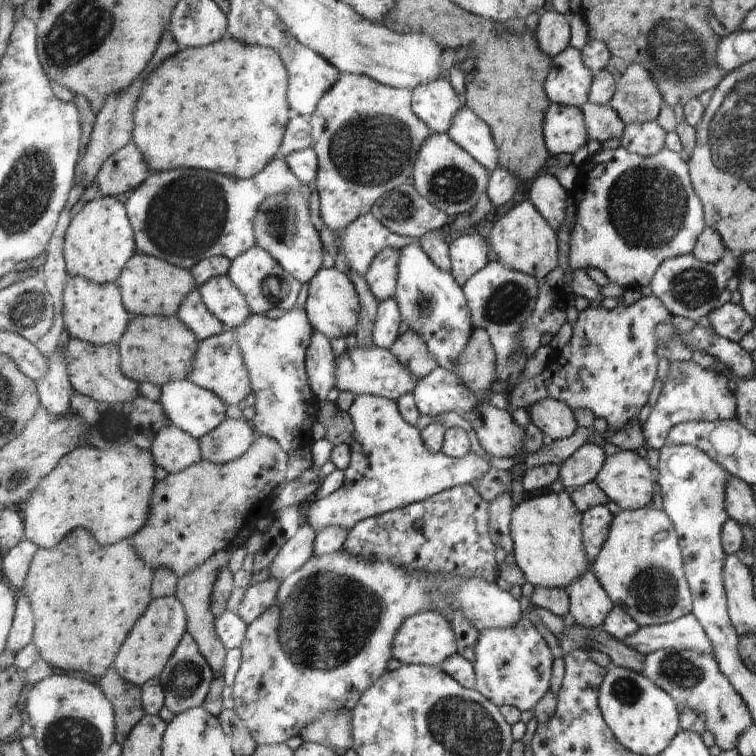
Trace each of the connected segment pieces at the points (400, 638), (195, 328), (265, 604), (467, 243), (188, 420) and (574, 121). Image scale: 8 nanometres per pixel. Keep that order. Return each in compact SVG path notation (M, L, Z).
M423 610L409 617L396 632L395 659L405 664L440 666L458 652L456 634L448 620L436 611Z
M192 290L188 294L176 317L195 335L197 340L221 334L225 328L221 321L206 309L198 290Z
M269 578L265 582L256 583L246 590L244 598L238 606L238 616L246 626L252 624L254 620L257 620L273 606L280 586L281 581L279 579Z
M467 231L458 236L450 246L451 270L456 283L463 287L490 262L489 246L477 231Z
M188 378L169 381L167 385L163 385L158 402L162 406L169 424L186 431L196 440L207 436L212 430L220 426L224 422L224 418L226 418L226 404L224 404L223 400L211 391L189 382Z
M552 103L544 122L544 139L547 140L548 151L554 157L563 153L573 156L588 140L584 122L584 114L577 107Z

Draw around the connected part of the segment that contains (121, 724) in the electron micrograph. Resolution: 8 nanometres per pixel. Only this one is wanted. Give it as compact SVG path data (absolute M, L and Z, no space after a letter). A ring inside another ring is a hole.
M113 667L98 681L114 706L115 742L123 745L134 727L149 716L144 711L143 686L128 683Z

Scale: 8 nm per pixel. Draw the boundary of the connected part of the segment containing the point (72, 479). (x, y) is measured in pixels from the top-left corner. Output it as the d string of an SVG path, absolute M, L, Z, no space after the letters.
M82 445L68 452L47 476L44 476L31 493L30 500L24 506L26 539L36 547L52 549L73 532L76 526L92 530L100 544L114 544L128 536L134 536L150 518L152 492L154 490L154 468L148 452L136 446L114 447L112 449L96 449Z

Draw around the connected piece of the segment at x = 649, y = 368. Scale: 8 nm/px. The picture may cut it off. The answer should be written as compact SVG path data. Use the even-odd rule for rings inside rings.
M653 295L647 298L640 298L632 306L619 304L614 310L606 310L601 305L598 308L586 308L578 314L578 321L573 326L572 338L570 342L559 351L554 351L546 369L531 380L524 380L516 386L516 390L511 394L511 406L528 409L534 408L542 400L552 398L567 404L572 412L576 409L590 410L596 419L604 418L609 428L617 431L624 430L630 420L636 419L642 406L646 404L650 390L656 380L656 366L658 362L665 358L669 363L689 362L692 360L691 350L680 343L677 339L671 344L660 343L656 330L664 321L674 321L674 316L663 306L663 303Z

